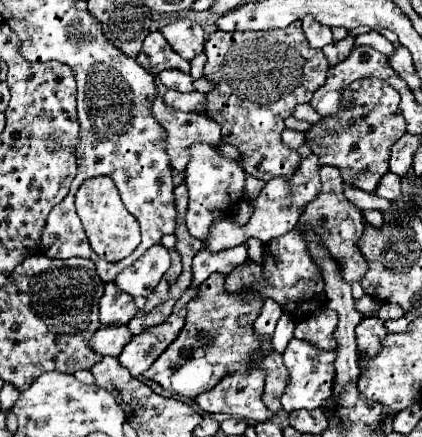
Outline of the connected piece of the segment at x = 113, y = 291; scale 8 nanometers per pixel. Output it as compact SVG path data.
M108 282L104 286L104 296L100 300L100 322L102 326L124 326L136 316L136 306L130 296L126 296L116 284Z

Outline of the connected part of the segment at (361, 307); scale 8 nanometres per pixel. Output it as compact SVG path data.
M362 296L360 300L356 300L354 302L354 308L360 312L360 314L368 314L368 312L372 312L372 310L376 310L380 304L378 302L374 302L374 300L370 300L370 296Z

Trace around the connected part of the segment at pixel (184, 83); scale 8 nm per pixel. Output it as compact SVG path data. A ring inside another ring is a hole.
M164 70L158 74L158 80L162 86L178 90L178 92L192 92L194 90L192 76L182 70Z

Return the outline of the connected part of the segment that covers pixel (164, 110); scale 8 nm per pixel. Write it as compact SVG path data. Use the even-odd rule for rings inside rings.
M160 96L152 102L152 114L158 124L166 130L166 154L170 158L170 168L182 172L190 160L188 146L196 140L204 140L208 144L220 144L220 128L214 120L204 114L182 114L168 108Z

